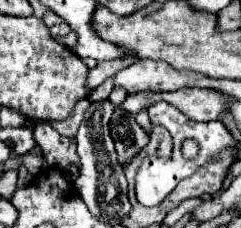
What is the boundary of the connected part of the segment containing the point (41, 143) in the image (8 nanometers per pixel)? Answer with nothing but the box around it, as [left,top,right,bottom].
[34,123,80,169]

